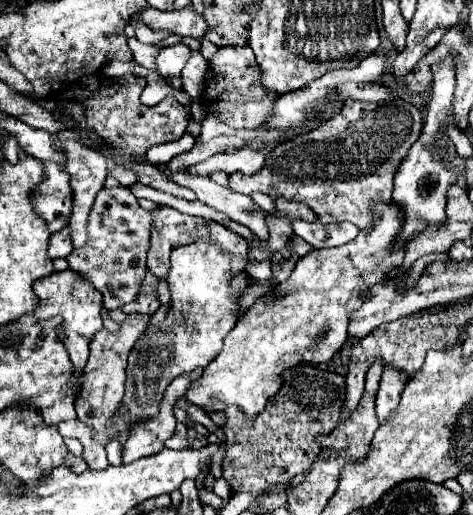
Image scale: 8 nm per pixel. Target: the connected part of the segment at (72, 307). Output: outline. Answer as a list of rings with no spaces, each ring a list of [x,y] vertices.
[[[71,268],[53,272],[53,274],[37,280],[37,284],[33,284],[33,292],[39,298],[39,306],[35,310],[37,320],[51,318],[53,314],[61,314],[65,318],[63,342],[65,342],[65,348],[67,348],[67,352],[73,360],[73,366],[75,366],[73,384],[79,384],[81,376],[83,376],[87,356],[89,356],[89,342],[93,340],[95,332],[103,328],[103,320],[101,320],[101,304],[103,304],[101,300],[103,300],[103,296],[93,284],[89,284],[89,280],[85,280],[81,276],[81,272],[75,272]]]

